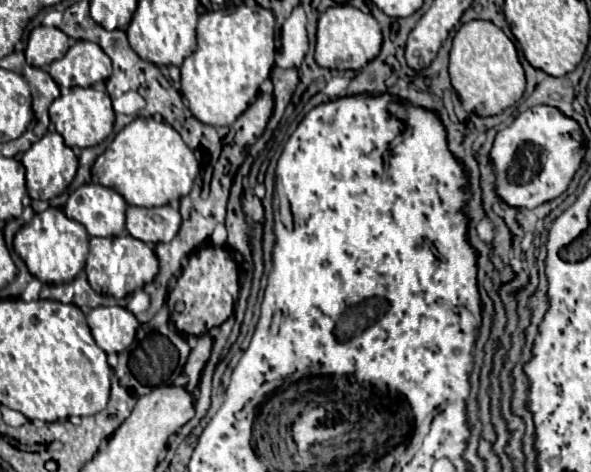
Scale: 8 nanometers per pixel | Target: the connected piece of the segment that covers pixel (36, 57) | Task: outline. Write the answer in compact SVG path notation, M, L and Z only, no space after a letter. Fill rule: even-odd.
M38 26L32 30L26 46L26 62L30 66L44 68L62 58L68 50L68 36L58 28Z

